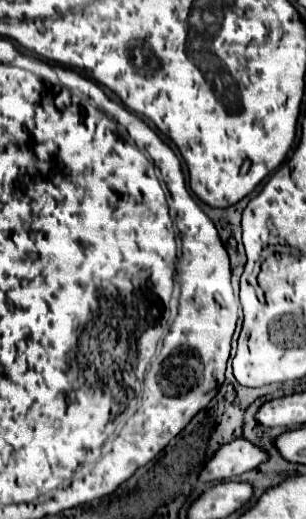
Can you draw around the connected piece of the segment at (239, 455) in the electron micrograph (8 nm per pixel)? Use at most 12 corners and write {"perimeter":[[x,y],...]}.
{"perimeter":[[247,439],[221,447],[201,481],[243,475],[269,459]]}

